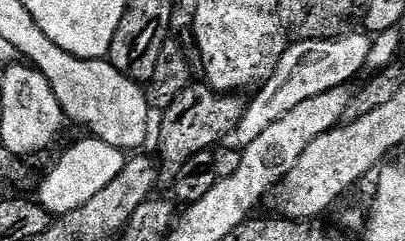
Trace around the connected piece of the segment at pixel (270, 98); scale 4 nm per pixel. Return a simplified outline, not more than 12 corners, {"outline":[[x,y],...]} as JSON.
{"outline":[[346,33],[286,46],[248,100],[243,149],[311,97],[352,84],[373,40]]}

